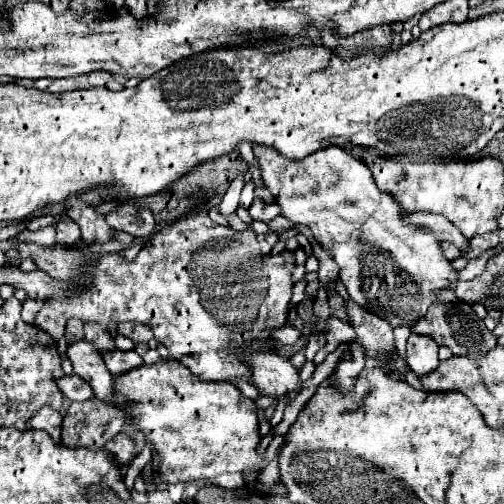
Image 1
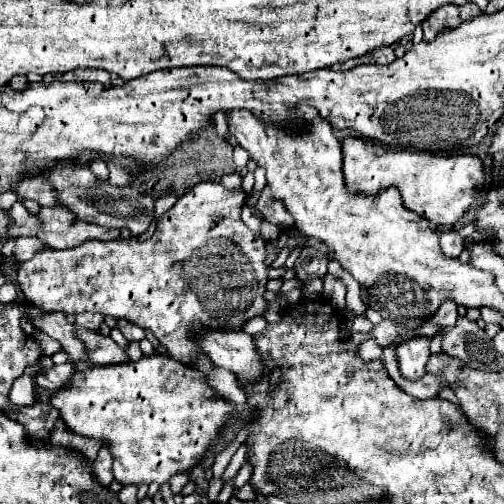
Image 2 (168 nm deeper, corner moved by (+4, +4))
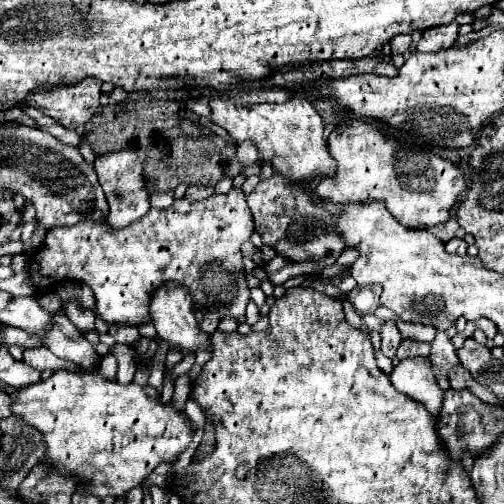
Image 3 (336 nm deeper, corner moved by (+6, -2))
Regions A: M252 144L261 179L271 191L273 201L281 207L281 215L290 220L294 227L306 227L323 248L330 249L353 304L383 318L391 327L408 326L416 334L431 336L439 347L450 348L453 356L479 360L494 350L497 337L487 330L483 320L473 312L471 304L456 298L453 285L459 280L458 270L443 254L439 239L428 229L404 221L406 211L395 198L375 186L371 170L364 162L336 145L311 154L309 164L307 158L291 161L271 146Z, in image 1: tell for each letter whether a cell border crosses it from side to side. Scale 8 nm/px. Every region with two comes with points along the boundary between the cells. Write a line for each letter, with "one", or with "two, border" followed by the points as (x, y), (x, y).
A: two, border (452, 287), (444, 288), (438, 294), (439, 300), (410, 327)

